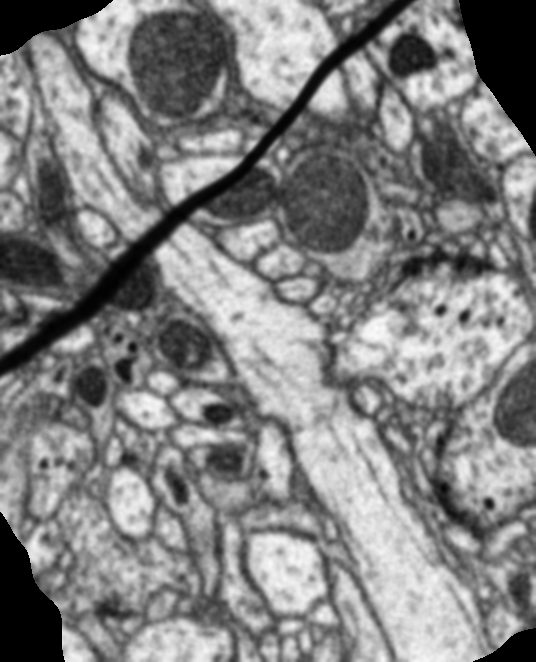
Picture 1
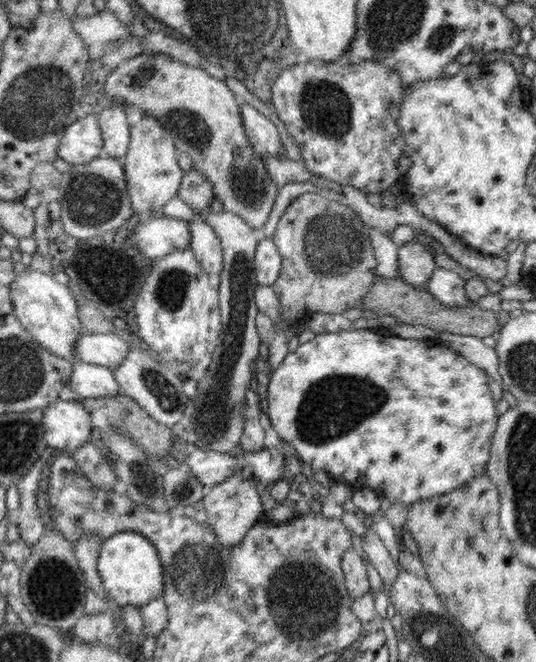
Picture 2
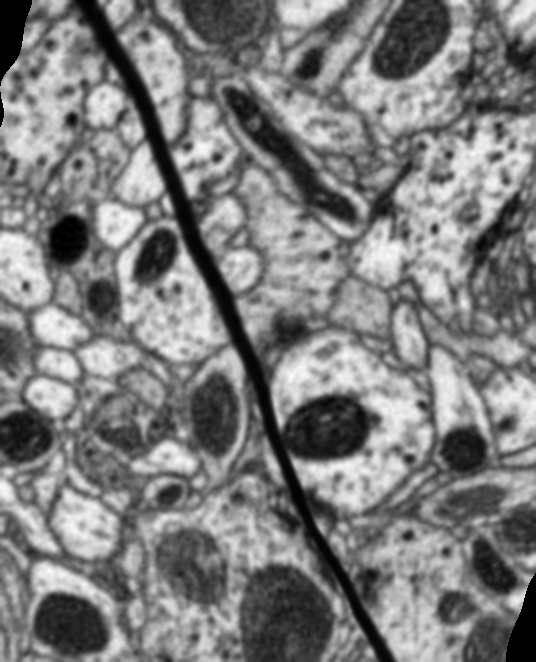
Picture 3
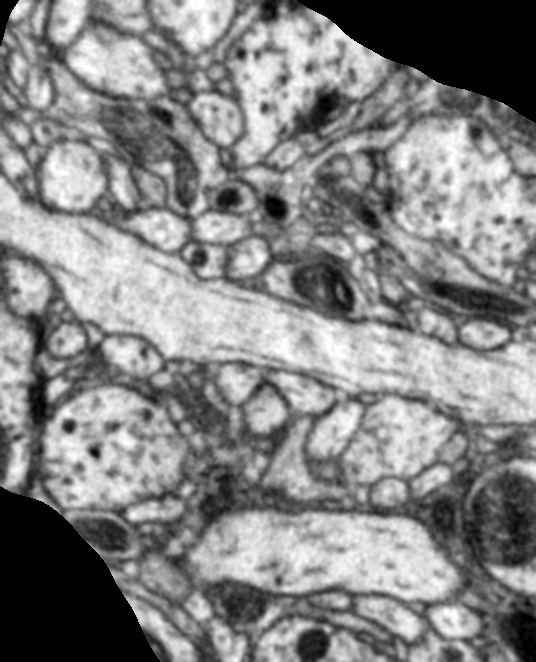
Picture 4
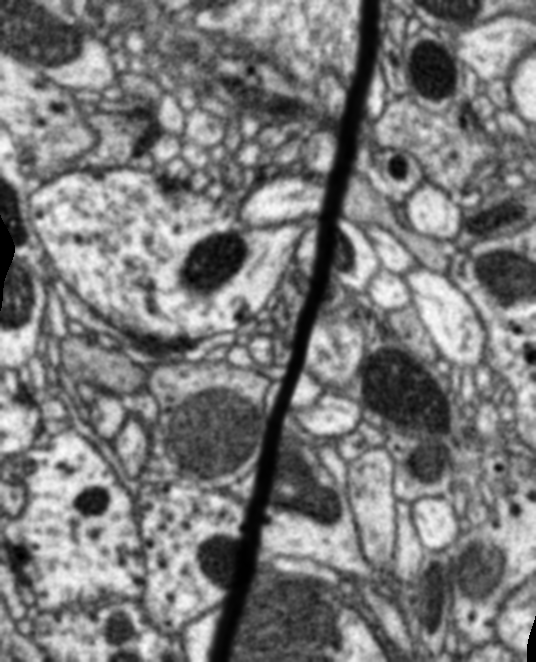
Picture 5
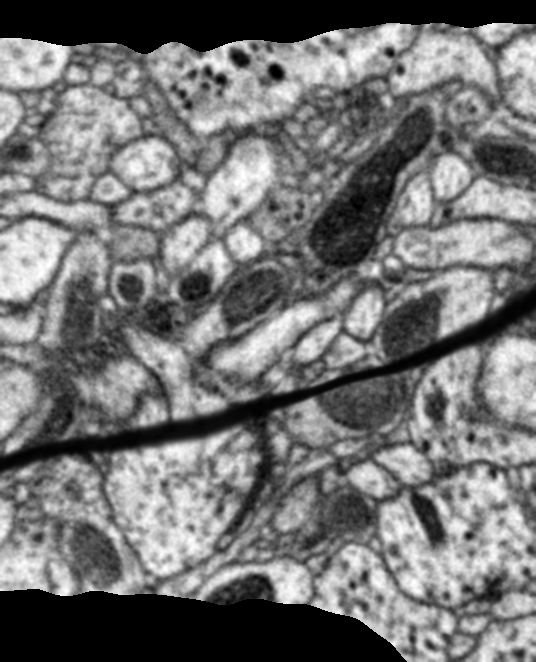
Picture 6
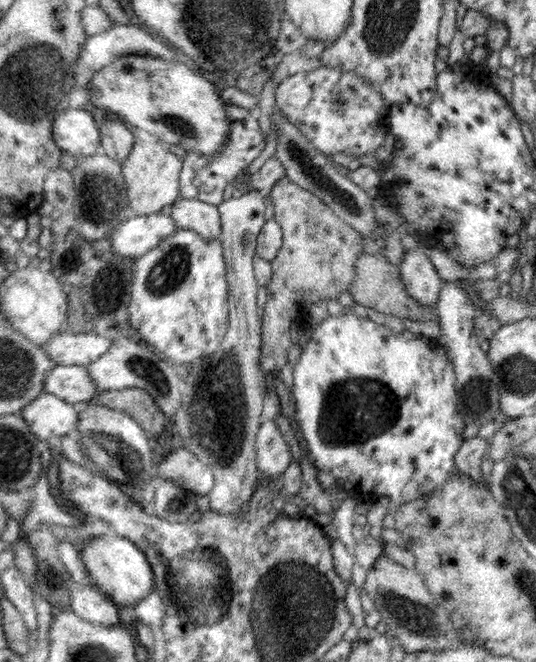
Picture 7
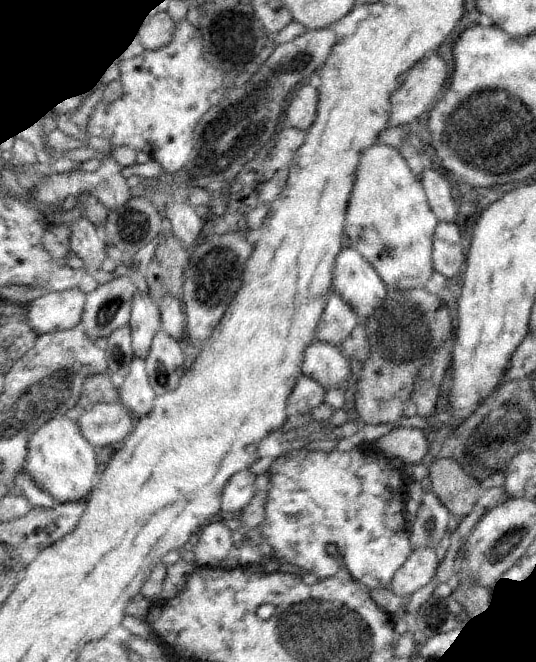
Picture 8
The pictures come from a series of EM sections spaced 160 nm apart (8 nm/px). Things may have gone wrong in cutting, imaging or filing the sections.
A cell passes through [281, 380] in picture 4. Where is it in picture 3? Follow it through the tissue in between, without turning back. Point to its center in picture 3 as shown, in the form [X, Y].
[236, 268]

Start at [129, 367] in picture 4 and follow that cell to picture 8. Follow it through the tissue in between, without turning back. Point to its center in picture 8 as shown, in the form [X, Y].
[238, 493]

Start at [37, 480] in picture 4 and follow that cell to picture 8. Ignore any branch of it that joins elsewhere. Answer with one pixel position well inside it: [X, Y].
[420, 565]

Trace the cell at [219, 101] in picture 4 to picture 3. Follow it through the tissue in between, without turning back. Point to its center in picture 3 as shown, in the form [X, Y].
[54, 399]

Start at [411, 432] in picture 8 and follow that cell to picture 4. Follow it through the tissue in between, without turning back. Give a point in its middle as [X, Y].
[160, 512]

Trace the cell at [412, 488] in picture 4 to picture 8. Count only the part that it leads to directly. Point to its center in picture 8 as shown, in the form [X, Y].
[436, 188]

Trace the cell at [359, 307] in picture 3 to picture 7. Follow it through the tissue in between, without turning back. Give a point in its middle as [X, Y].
[379, 288]

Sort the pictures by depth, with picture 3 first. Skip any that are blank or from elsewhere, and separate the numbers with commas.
3, 7, 2, 5, 6, 1, 8, 4

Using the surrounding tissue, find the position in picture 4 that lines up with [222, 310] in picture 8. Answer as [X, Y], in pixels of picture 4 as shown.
[289, 289]

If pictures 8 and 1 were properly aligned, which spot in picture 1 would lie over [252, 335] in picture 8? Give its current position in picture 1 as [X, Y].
[255, 322]

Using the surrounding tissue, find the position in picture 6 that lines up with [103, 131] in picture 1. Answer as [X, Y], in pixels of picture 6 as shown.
[527, 242]

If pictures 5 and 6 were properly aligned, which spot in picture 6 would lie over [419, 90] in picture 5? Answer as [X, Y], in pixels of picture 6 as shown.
[33, 163]

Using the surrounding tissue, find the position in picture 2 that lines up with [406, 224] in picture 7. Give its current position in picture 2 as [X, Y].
[401, 240]

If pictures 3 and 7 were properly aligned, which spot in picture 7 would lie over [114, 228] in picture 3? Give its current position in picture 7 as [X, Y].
[113, 246]

